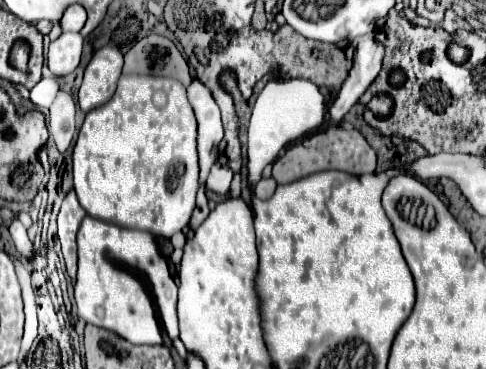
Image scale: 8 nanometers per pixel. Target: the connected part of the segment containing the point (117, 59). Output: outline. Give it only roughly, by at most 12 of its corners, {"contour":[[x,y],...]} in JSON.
{"contour":[[106,45],[90,59],[78,105],[84,113],[112,99],[122,53]]}

